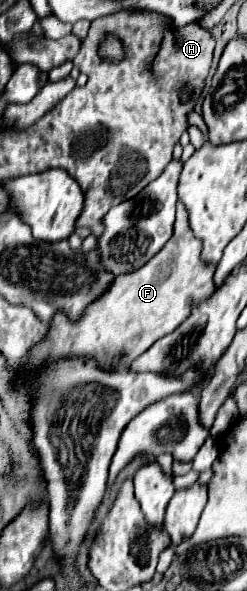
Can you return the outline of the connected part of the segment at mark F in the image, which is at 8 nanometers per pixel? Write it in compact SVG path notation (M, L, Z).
M178 201L174 235L164 249L156 253L144 267L118 275L106 295L94 301L78 323L68 321L64 313L56 313L48 329L48 337L30 353L30 365L42 365L50 357L58 359L66 355L84 355L94 357L102 367L110 367L112 359L118 355L120 365L130 367L130 363L150 349L154 341L172 333L188 317L192 305L198 305L214 293L216 265L204 263L204 259L198 257L200 253L202 245L188 225L184 205Z

